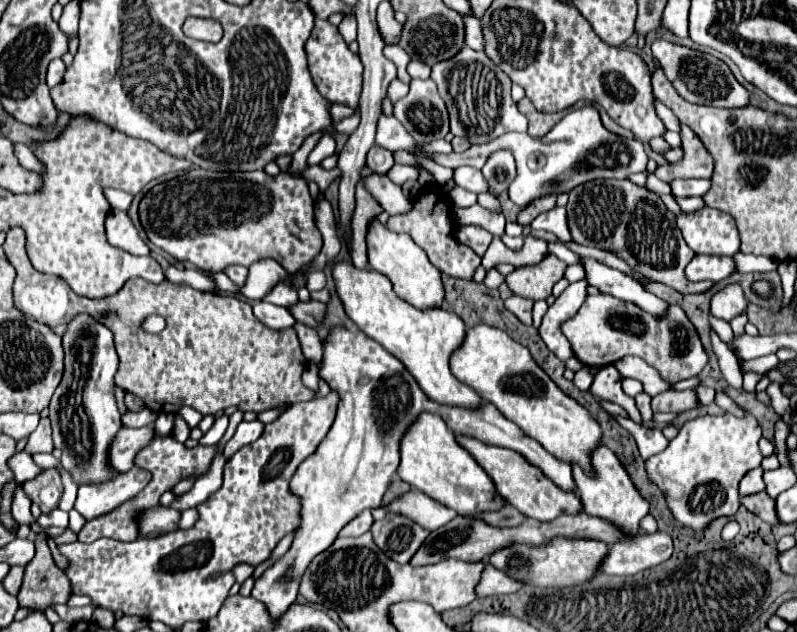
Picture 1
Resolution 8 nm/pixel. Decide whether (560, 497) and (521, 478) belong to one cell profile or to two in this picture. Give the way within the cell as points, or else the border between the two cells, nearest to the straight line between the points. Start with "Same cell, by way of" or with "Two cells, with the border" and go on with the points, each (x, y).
Same cell, by way of (528, 479)

